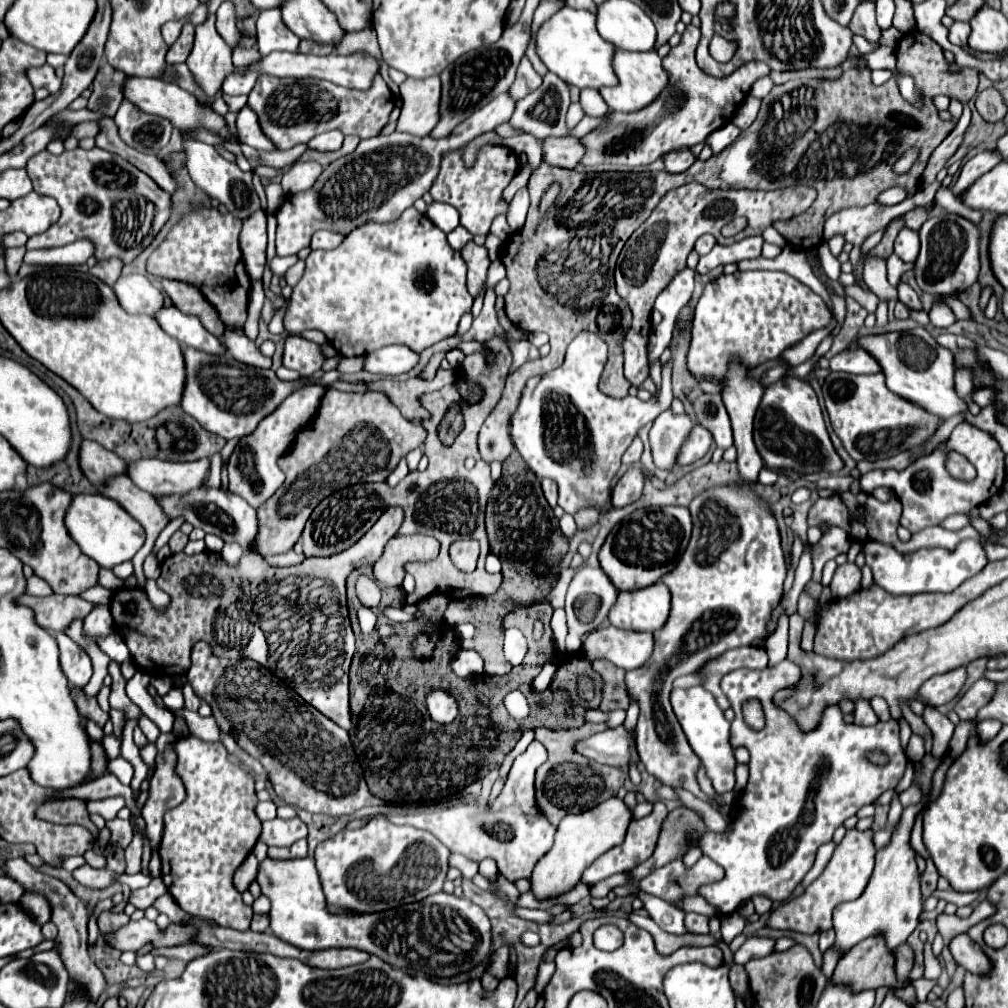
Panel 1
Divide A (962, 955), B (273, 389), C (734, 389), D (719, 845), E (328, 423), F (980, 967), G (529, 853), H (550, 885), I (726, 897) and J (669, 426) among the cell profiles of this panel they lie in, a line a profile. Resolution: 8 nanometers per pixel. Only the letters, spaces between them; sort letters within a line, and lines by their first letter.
A F
B
C
D I
E
G
H
J

